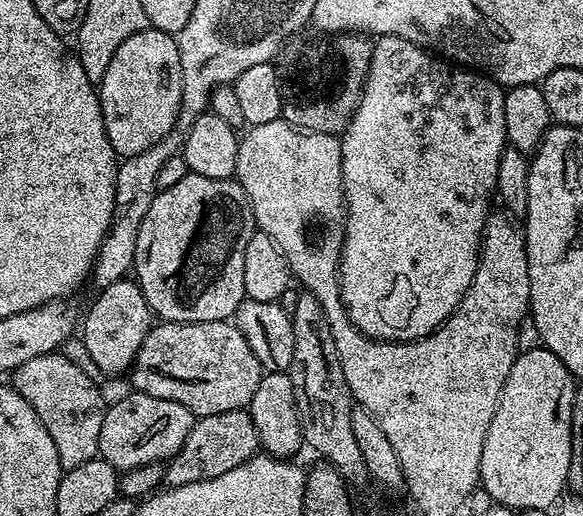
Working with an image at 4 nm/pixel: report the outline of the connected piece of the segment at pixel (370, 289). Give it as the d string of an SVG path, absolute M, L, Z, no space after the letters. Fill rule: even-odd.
M390 34L380 35L373 42L373 51L371 52L371 64L367 72L365 88L361 92L361 98L357 101L357 107L353 115L349 117L349 123L345 133L340 135L341 139L341 167L343 168L343 192L345 193L345 239L341 248L341 257L339 259L339 281L341 283L341 302L345 305L345 315L349 317L349 322L359 332L363 332L368 338L374 338L380 342L418 342L428 334L434 334L445 321L453 315L455 308L463 300L467 288L471 288L471 280L475 276L477 267L477 255L480 254L485 233L485 219L490 217L489 201L495 198L497 188L497 177L499 176L499 160L503 156L505 147L505 125L503 124L503 100L505 99L505 90L500 84L472 68L466 68L460 64L454 64L436 53L430 52L424 46L417 46L411 40L403 40L399 36Z

